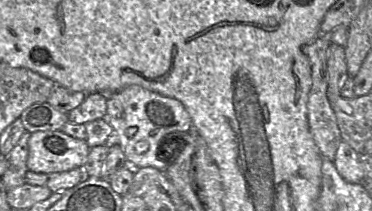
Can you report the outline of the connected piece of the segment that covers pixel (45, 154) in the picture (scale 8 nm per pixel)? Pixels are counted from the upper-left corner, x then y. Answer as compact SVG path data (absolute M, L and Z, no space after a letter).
M61 130L31 133L26 169L34 173L66 172L82 168L87 161L89 145Z

